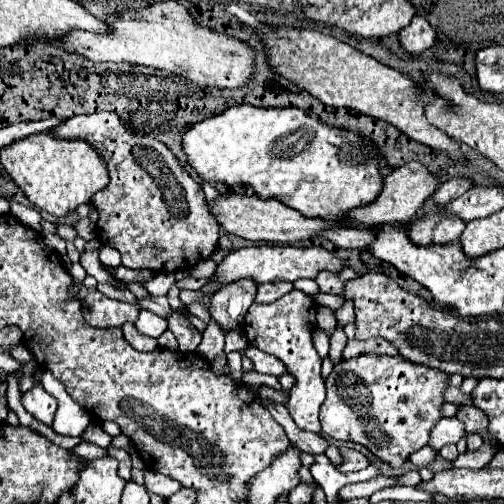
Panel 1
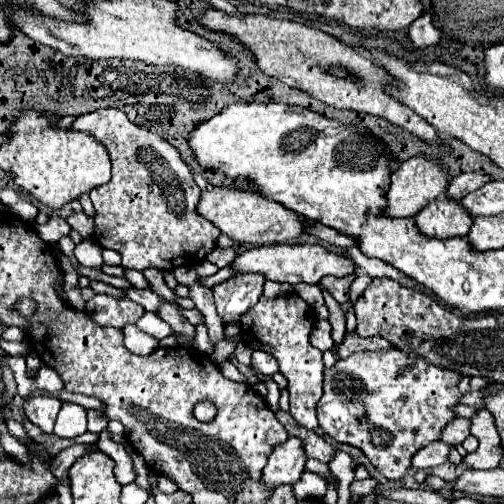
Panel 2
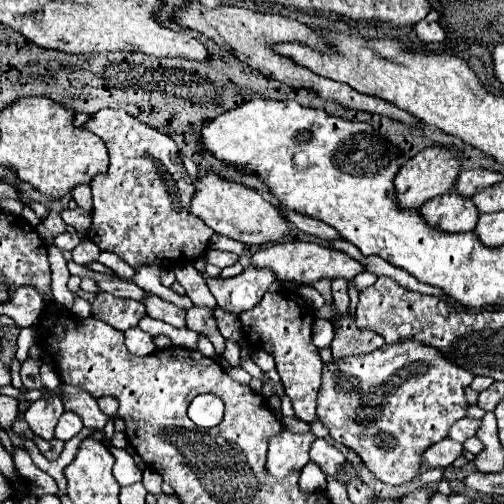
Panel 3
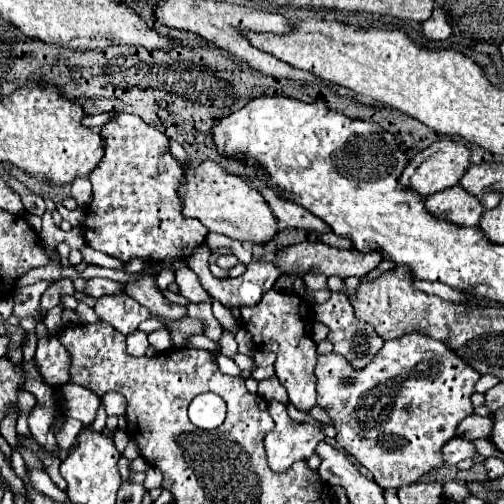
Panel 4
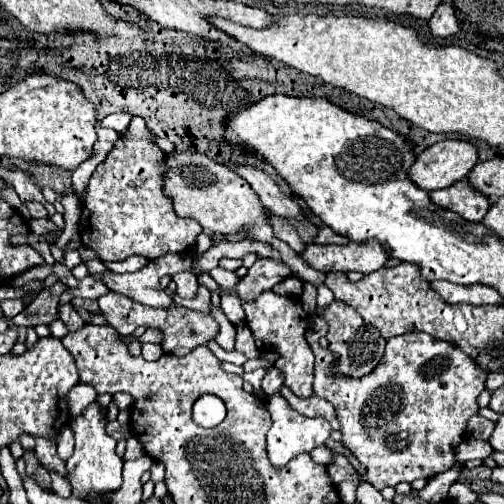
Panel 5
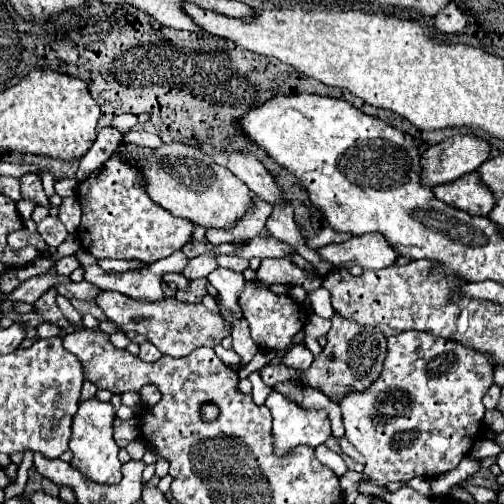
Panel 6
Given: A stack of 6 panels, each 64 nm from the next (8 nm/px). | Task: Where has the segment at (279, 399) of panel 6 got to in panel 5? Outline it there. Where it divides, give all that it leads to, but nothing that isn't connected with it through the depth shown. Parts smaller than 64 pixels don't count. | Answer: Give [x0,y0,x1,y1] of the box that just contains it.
[266,396,332,466]

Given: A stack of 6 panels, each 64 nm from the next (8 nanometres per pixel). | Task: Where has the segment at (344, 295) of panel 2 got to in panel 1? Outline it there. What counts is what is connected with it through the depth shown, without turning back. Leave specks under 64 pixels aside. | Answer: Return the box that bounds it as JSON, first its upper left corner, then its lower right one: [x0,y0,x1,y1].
[316,268,358,294]

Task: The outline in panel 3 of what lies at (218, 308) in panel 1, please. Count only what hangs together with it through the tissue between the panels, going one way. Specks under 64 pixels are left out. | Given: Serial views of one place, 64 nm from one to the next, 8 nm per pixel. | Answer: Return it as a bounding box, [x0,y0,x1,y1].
[206,268,276,315]

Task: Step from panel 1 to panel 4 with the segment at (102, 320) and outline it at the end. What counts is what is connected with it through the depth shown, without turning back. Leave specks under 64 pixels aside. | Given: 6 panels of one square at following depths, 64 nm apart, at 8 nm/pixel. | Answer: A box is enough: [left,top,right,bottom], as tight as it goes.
[94,294,150,334]

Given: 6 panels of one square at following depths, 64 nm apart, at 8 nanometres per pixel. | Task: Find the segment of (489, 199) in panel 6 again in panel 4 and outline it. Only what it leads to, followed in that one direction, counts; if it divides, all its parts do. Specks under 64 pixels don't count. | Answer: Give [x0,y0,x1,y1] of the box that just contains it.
[424,184,484,226]

